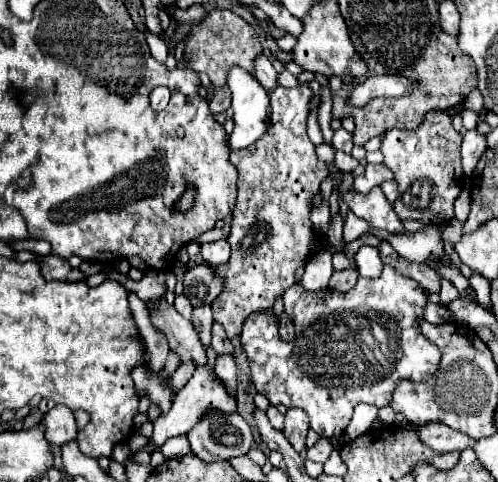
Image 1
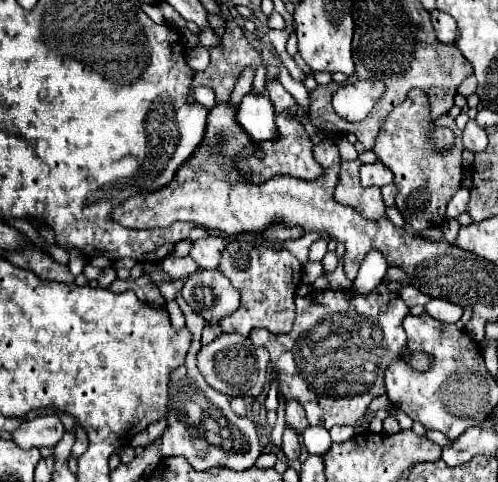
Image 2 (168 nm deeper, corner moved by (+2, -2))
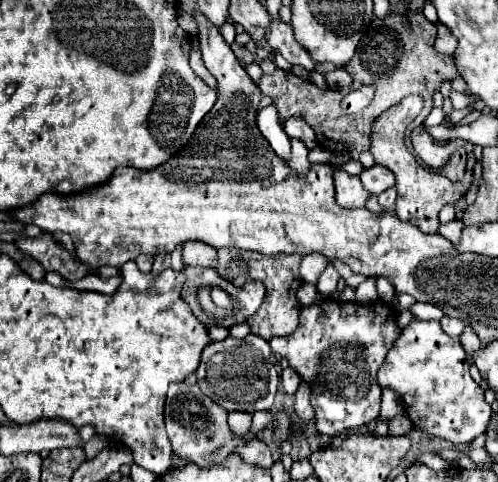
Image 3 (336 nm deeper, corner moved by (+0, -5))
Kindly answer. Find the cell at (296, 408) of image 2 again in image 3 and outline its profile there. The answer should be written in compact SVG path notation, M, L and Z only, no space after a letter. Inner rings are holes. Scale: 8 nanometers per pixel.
M301 382L299 390L295 394L295 414L299 416L301 422L309 422L313 418L313 406L311 406L311 394L313 394L313 386L311 382Z

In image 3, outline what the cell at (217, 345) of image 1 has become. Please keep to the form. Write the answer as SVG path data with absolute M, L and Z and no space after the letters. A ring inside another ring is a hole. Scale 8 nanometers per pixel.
M249 334L241 340L225 338L223 342L211 342L201 356L201 364L197 368L197 384L201 392L213 402L217 402L227 412L241 410L241 412L257 412L269 410L273 406L273 398L279 384L279 374L271 364L271 348L261 336Z

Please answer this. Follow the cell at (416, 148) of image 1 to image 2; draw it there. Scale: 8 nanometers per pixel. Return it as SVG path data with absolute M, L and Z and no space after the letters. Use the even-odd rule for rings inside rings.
M413 89L409 97L395 107L395 111L383 123L377 143L373 147L379 161L385 163L395 175L397 193L397 209L403 213L407 227L413 231L421 231L427 227L439 227L445 221L445 207L461 187L461 131L455 125L455 119L441 115L439 119L431 119L427 95L423 91ZM433 127L449 127L455 133L455 143L451 149L437 151L433 145Z

